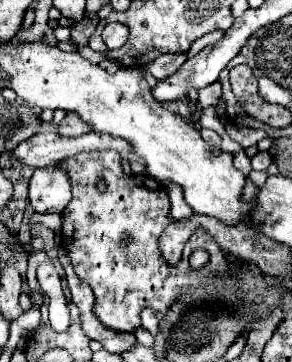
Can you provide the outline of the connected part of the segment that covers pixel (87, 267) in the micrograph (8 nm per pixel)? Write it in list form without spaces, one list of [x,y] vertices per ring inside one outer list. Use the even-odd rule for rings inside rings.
[[[83,152],[79,156],[63,160],[61,168],[67,170],[67,174],[71,176],[71,184],[73,184],[73,202],[63,212],[63,228],[61,228],[61,240],[63,242],[61,244],[71,258],[75,274],[91,286],[91,290],[95,294],[95,314],[105,326],[119,330],[119,332],[133,332],[141,324],[139,314],[141,314],[143,306],[153,308],[157,318],[163,320],[171,302],[177,298],[177,290],[181,286],[199,284],[203,280],[209,280],[209,276],[213,276],[215,270],[227,268],[223,252],[219,252],[219,246],[205,232],[195,232],[189,238],[189,242],[183,248],[183,258],[181,258],[179,264],[169,266],[165,260],[161,260],[159,234],[171,222],[171,218],[169,218],[169,196],[157,180],[151,180],[151,176],[141,176],[141,174],[129,174],[127,176],[121,168],[121,156],[117,152]],[[99,178],[103,178],[107,182],[105,192],[99,192],[95,188]],[[123,236],[131,236],[129,246],[125,246],[121,242]],[[195,248],[207,250],[211,258],[215,254],[215,258],[217,258],[215,264],[209,268],[209,262],[207,262],[201,270],[193,270],[189,266],[189,256]]]

